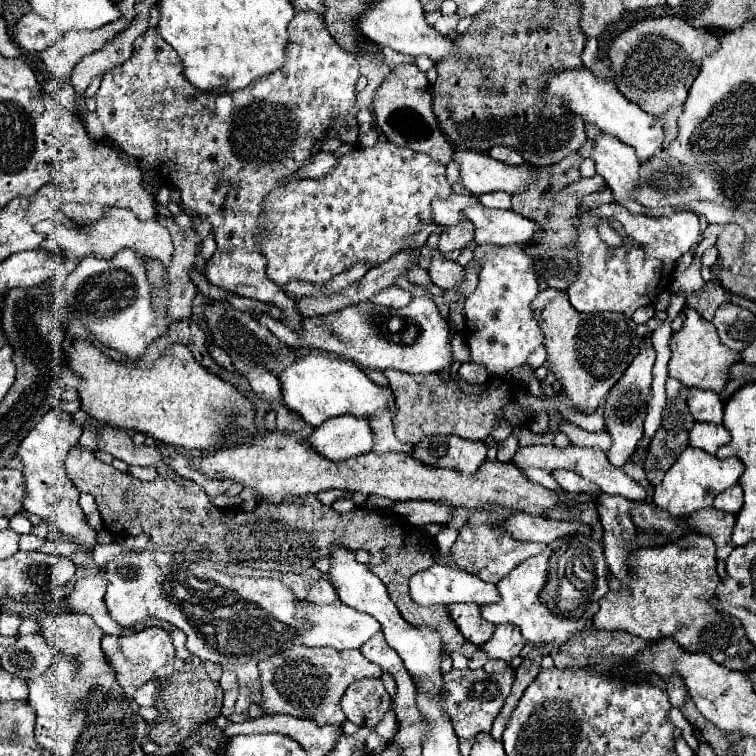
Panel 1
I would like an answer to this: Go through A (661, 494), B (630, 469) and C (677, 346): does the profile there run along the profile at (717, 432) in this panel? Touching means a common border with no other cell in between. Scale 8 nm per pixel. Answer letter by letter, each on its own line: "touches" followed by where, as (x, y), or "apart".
A: touches (702, 450)
B: apart
C: apart

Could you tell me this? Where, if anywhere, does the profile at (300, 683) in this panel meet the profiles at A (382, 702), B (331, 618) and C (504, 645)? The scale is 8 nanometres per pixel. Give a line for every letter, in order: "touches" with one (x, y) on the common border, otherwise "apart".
A: touches (347, 688)
B: touches (333, 648)
C: apart

